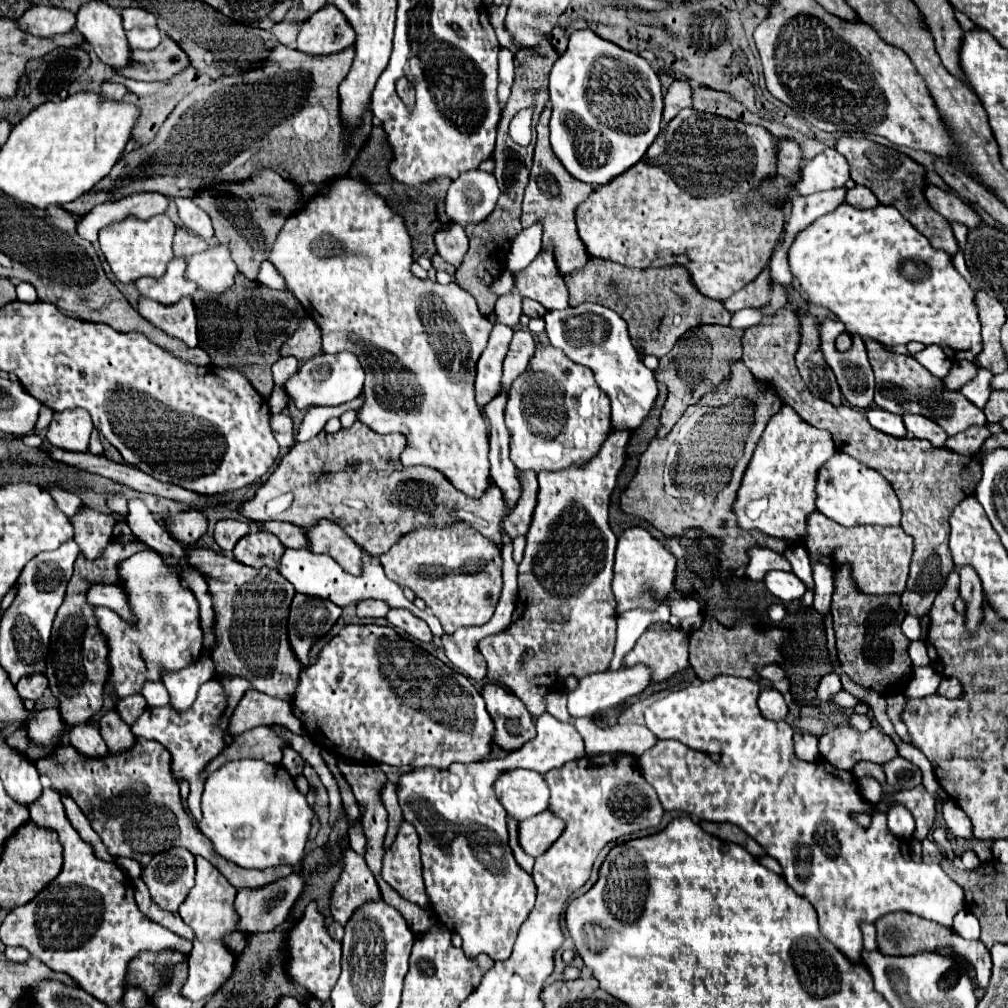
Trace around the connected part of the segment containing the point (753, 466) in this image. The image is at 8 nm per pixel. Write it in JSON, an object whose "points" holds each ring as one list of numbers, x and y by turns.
{"points":[[782,407,772,417,772,423,768,423,768,427,764,429,736,491,732,511,736,513,738,527,744,531,756,529,790,543,804,543,808,535,806,519,812,511,816,511,816,471,834,453,836,447,828,431,820,431,804,423,800,415,796,415,796,411]]}

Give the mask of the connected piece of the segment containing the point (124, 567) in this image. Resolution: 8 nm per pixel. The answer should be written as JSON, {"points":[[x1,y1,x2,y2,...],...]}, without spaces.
{"points":[[140,551,140,555,132,555,132,559,120,563,120,575,124,577,124,591,132,595,132,607,136,607,136,615,140,615,140,631,132,631,128,623,120,623,120,619,116,619,112,611,104,611,104,607,96,607,96,619,104,635,108,637,108,647,110,647,108,683,112,683,112,687,120,697,128,697,140,693,142,683,146,679,160,681,160,669,178,671,182,667,192,665,202,655,204,635,200,629,200,609,194,593,188,587,182,587,178,575,168,575,168,567,164,567,164,559,160,557,160,553,152,555,152,551]]}

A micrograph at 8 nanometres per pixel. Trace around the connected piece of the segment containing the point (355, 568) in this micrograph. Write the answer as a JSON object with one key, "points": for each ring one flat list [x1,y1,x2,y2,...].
{"points":[[320,521,316,527,312,527,312,531,308,531,308,539,310,539,310,549,314,553,330,555,352,575,362,573,364,551,354,543,352,537,344,533,340,525]]}

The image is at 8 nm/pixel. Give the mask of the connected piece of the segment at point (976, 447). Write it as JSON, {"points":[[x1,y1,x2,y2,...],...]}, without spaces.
{"points":[[968,427,966,431,950,437,946,441,946,449,960,455,976,455,982,449,984,427]]}

